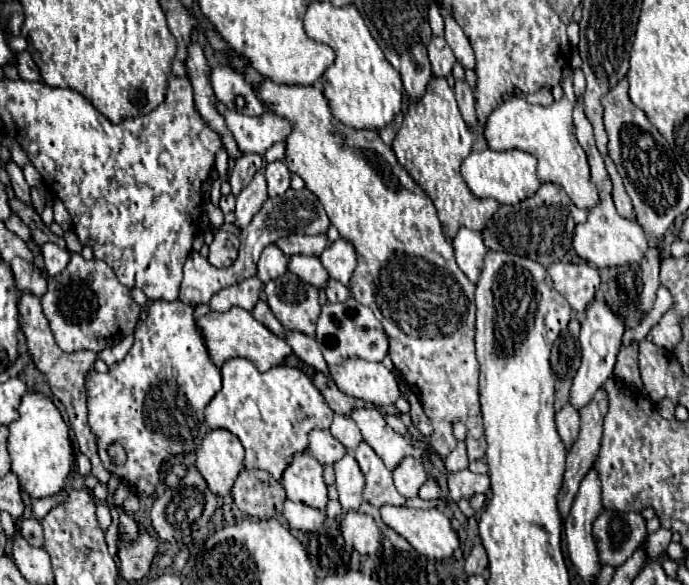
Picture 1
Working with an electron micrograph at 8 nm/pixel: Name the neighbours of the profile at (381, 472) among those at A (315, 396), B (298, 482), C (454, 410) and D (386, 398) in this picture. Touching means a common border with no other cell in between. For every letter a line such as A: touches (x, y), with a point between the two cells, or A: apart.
A: apart
B: apart
C: apart
D: apart

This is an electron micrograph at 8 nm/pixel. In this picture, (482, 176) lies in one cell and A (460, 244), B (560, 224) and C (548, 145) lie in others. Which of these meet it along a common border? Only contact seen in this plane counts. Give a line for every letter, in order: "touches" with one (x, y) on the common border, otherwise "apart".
A: apart
B: touches (523, 199)
C: touches (524, 151)

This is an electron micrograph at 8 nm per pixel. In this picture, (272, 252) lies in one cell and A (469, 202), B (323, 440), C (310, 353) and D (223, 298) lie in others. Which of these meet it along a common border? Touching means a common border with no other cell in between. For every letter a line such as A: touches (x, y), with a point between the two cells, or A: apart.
A: apart
B: apart
C: apart
D: touches (259, 279)

